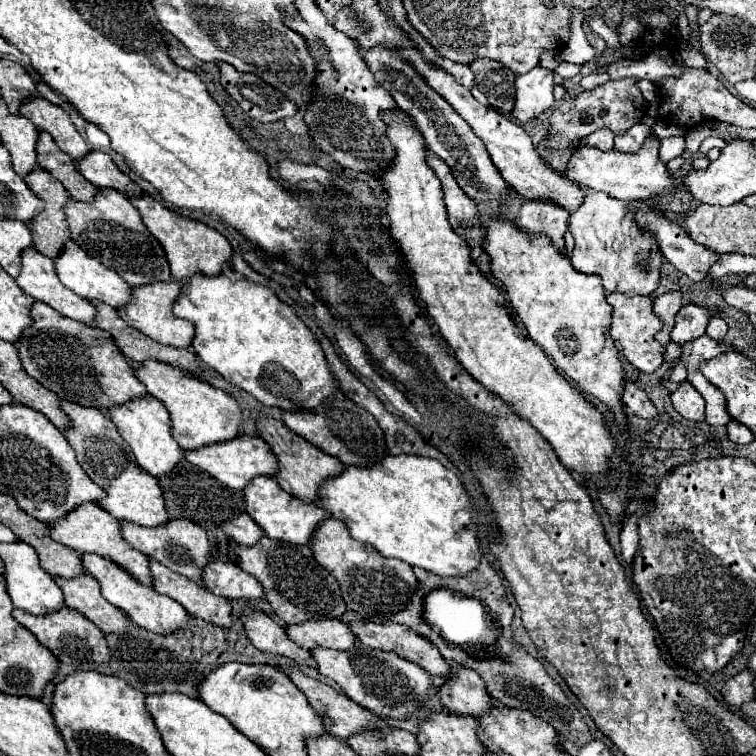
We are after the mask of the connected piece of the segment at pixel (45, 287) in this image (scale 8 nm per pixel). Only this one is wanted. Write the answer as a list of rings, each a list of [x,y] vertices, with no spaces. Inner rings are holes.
[[[26,247],[26,249],[22,251],[22,269],[20,269],[20,275],[18,275],[16,283],[18,283],[18,287],[20,287],[22,291],[26,291],[28,295],[32,295],[36,301],[42,301],[42,303],[50,305],[50,307],[56,309],[60,315],[70,317],[70,319],[78,319],[78,321],[82,321],[82,323],[86,323],[86,325],[92,325],[96,307],[94,307],[90,301],[86,301],[86,299],[74,295],[70,289],[66,289],[66,287],[58,281],[56,273],[54,273],[54,263],[52,263],[52,259],[50,259],[50,257],[44,257],[44,255],[38,253],[36,249]]]

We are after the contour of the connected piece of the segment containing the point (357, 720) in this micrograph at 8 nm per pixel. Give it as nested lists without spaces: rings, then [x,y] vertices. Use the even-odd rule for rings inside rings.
[[[284,665],[284,667],[278,667],[278,669],[280,669],[282,673],[286,673],[286,675],[292,679],[292,683],[294,683],[300,691],[306,693],[308,703],[310,703],[310,705],[314,707],[314,711],[320,715],[326,733],[332,733],[332,735],[336,735],[336,737],[340,737],[340,739],[346,739],[346,737],[350,737],[350,735],[354,735],[354,733],[360,733],[362,729],[382,729],[382,727],[386,727],[386,723],[384,723],[382,719],[378,719],[376,715],[372,715],[372,713],[366,711],[364,707],[356,705],[352,699],[348,699],[346,695],[338,693],[338,691],[332,689],[330,685],[326,685],[326,683],[322,683],[322,681],[316,681],[316,679],[312,679],[312,677],[308,677],[308,675],[304,675],[298,667]]]

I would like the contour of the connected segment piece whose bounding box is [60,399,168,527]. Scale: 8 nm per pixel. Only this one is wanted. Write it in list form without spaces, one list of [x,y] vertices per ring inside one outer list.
[[[60,401],[62,411],[70,417],[70,427],[64,429],[64,437],[70,447],[76,451],[76,459],[86,475],[96,485],[106,485],[104,493],[106,499],[98,501],[102,509],[106,509],[116,519],[126,519],[142,527],[158,527],[168,521],[168,513],[164,507],[162,489],[150,473],[146,473],[140,465],[134,465],[134,453],[130,451],[128,443],[120,437],[116,425],[108,419],[108,415],[94,407],[82,407],[78,403]]]

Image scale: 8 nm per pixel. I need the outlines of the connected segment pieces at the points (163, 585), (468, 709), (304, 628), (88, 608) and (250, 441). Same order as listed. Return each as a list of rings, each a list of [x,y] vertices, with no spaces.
[[[150,559],[150,573],[154,589],[178,601],[190,615],[202,617],[204,621],[222,627],[232,625],[232,607],[226,597],[210,593],[204,585],[198,585],[196,581],[190,581],[184,575],[170,571],[156,559]]]
[[[458,667],[440,687],[442,705],[458,715],[480,717],[492,707],[492,697],[486,691],[484,681],[472,669]]]
[[[320,619],[320,621],[306,621],[300,625],[288,625],[286,635],[300,645],[302,649],[314,649],[314,647],[328,647],[346,651],[354,647],[356,637],[350,633],[346,623],[338,619]]]
[[[82,571],[72,579],[54,577],[54,581],[64,593],[66,607],[82,613],[104,633],[122,633],[122,629],[130,625],[128,617],[124,613],[118,613],[118,609],[114,609],[114,605],[110,605],[102,597],[98,583],[94,581],[94,577],[90,577],[90,573]]]
[[[240,435],[230,441],[222,441],[218,445],[206,445],[206,447],[194,449],[194,451],[184,451],[184,457],[192,465],[210,473],[222,485],[234,487],[234,489],[246,487],[254,479],[254,475],[270,477],[274,473],[274,469],[278,467],[278,459],[274,457],[274,453],[270,453],[270,447],[260,437],[248,437],[248,435]]]

